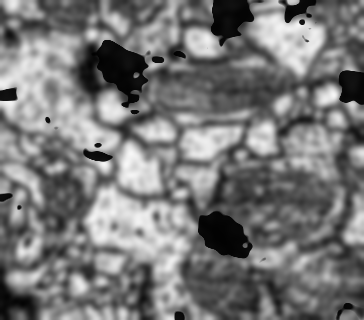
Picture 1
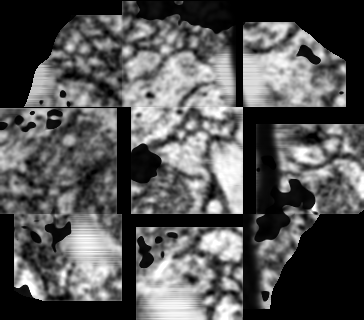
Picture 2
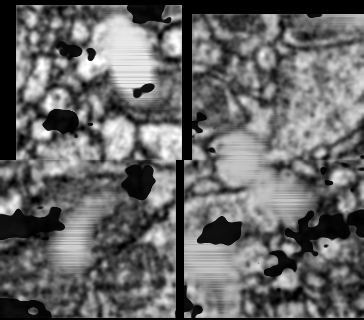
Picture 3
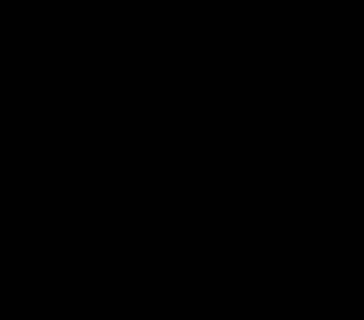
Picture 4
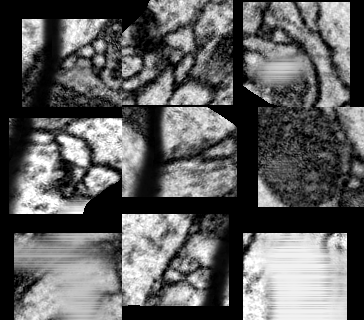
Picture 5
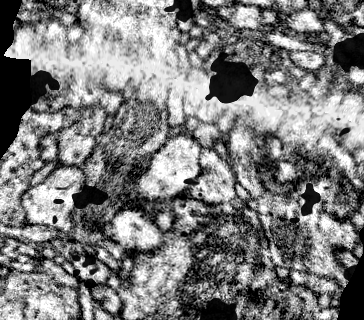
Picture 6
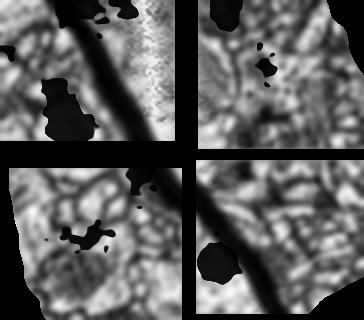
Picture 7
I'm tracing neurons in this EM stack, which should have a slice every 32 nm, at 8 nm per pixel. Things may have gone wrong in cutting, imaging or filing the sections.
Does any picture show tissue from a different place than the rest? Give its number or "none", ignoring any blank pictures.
5

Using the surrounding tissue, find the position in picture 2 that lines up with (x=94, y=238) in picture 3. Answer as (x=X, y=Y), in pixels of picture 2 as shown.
(x=91, y=198)

